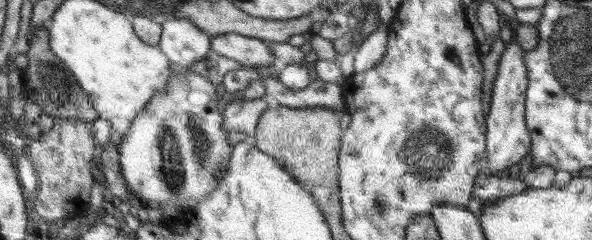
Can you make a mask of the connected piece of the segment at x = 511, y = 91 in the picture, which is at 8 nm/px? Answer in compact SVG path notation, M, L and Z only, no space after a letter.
M516 39L510 41L502 59L498 63L498 73L494 79L491 93L491 105L488 116L487 153L484 174L500 175L508 169L508 165L514 165L528 157L531 150L530 133L526 127L525 99L528 87L528 71L524 65L524 51L516 43Z

